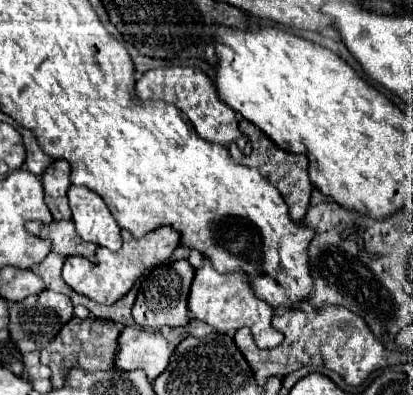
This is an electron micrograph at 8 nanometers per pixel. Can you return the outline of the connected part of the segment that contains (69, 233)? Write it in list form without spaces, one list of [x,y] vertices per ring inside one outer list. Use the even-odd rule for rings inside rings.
[[[54,220],[48,225],[41,228],[39,237],[52,240],[52,250],[64,258],[80,254],[92,262],[96,262],[96,244],[84,242],[78,238],[76,230],[74,230],[74,222],[69,220]]]

